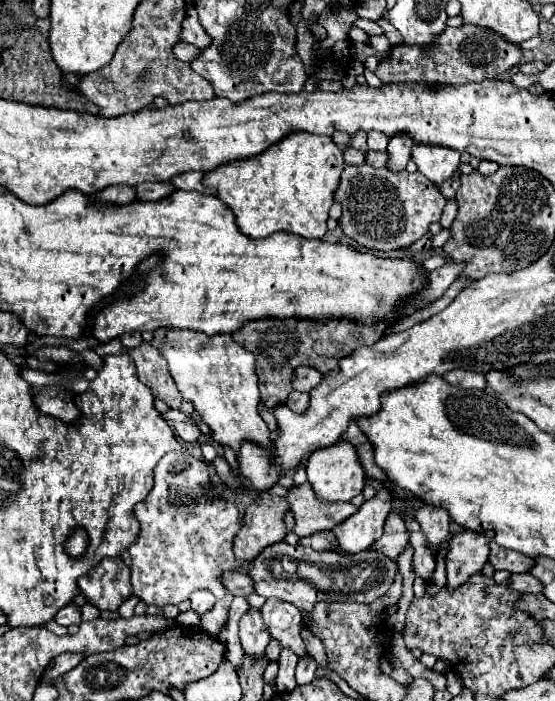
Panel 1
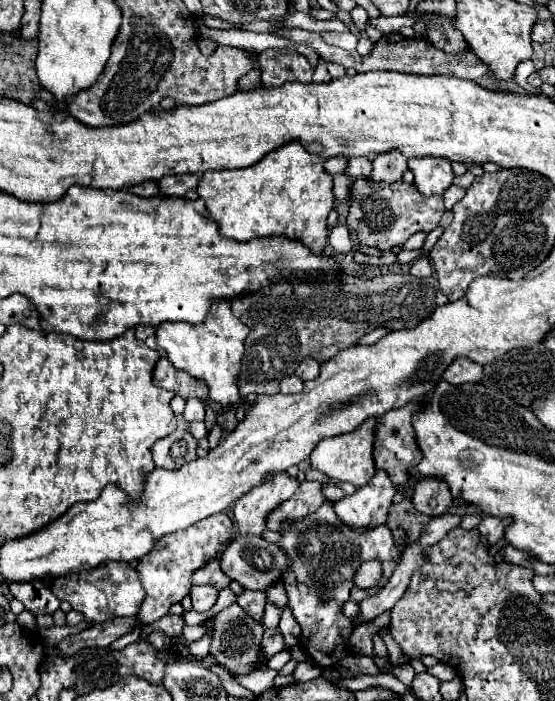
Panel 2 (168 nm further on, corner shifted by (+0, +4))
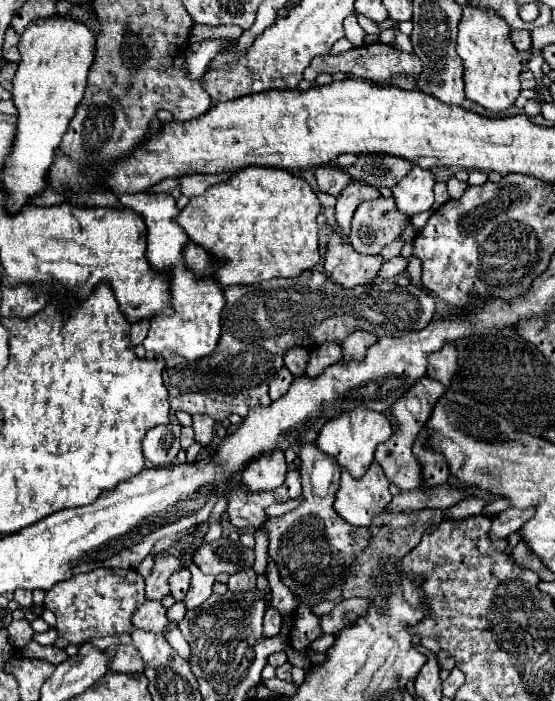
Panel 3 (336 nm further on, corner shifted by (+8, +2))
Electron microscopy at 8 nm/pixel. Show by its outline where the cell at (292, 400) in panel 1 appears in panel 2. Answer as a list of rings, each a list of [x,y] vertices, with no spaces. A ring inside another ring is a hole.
[[[296,375],[292,377],[286,377],[282,383],[280,383],[280,391],[286,393],[286,395],[292,395],[292,393],[300,393],[304,389],[304,383],[302,379],[298,379]]]

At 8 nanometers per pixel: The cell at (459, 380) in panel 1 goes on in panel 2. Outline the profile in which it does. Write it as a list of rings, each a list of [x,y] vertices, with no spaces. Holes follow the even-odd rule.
[[[456,359],[442,375],[444,381],[460,385],[460,383],[478,383],[484,377],[484,371],[478,363],[468,359]]]

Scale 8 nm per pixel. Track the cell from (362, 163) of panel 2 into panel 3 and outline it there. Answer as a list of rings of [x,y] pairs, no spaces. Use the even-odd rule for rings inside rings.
[[[318,169],[314,175],[318,181],[318,191],[334,195],[334,197],[340,195],[340,191],[350,183],[348,175],[338,169]]]

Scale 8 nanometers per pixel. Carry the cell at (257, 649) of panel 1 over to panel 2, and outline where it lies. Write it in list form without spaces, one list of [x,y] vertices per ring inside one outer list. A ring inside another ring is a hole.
[[[244,591],[242,595],[238,595],[238,605],[254,619],[260,621],[264,619],[264,605],[266,605],[266,593],[262,591]]]

